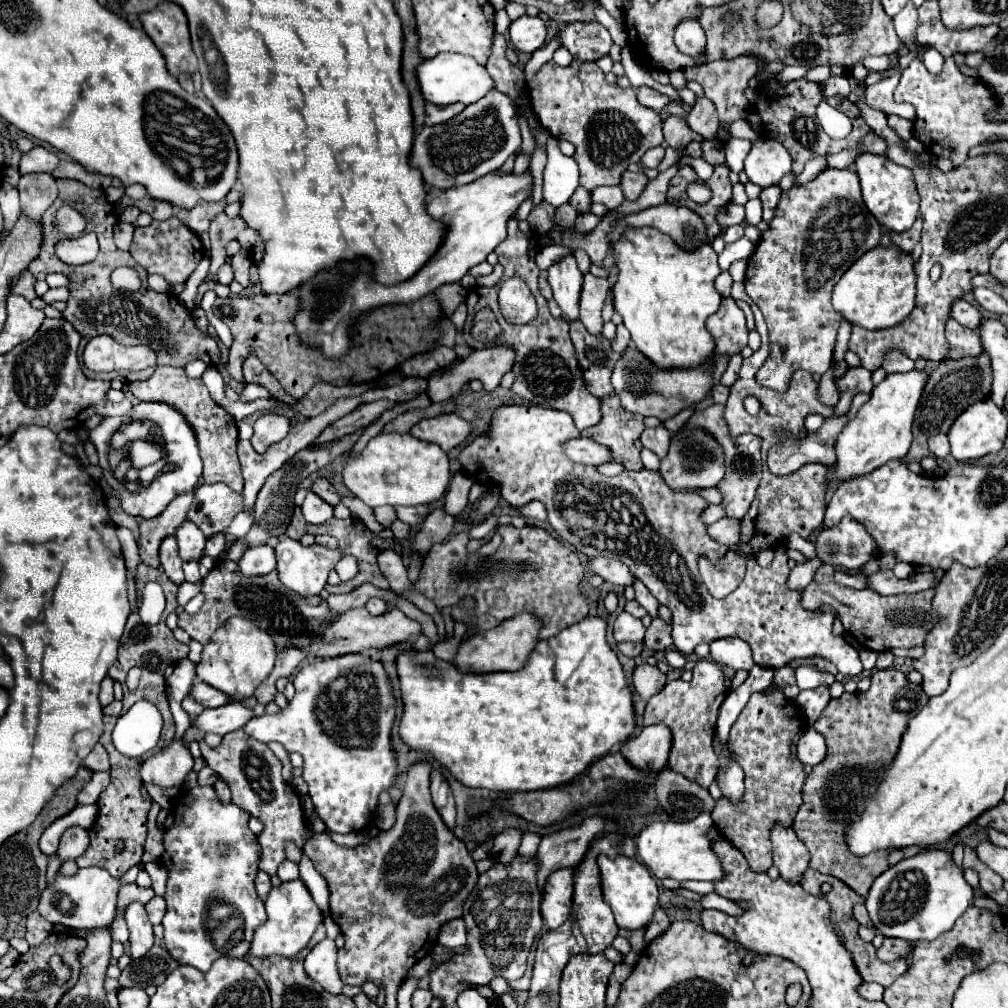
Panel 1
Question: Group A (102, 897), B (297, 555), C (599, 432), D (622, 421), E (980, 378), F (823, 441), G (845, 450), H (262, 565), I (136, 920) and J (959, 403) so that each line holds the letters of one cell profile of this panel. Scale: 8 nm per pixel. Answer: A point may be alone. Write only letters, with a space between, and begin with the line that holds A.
A
B
C D
E J
F
G
H
I

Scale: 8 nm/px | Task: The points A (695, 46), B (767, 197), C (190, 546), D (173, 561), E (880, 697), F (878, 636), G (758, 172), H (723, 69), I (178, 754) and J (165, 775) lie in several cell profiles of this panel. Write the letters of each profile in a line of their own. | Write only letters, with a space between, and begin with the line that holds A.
A
B
C
D
E
F
G
H
I J

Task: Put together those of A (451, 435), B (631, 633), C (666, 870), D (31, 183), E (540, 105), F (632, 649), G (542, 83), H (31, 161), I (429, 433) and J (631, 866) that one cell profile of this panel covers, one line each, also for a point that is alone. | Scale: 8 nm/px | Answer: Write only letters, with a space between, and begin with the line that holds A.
A I
B
C
D
E G
F
H
J

